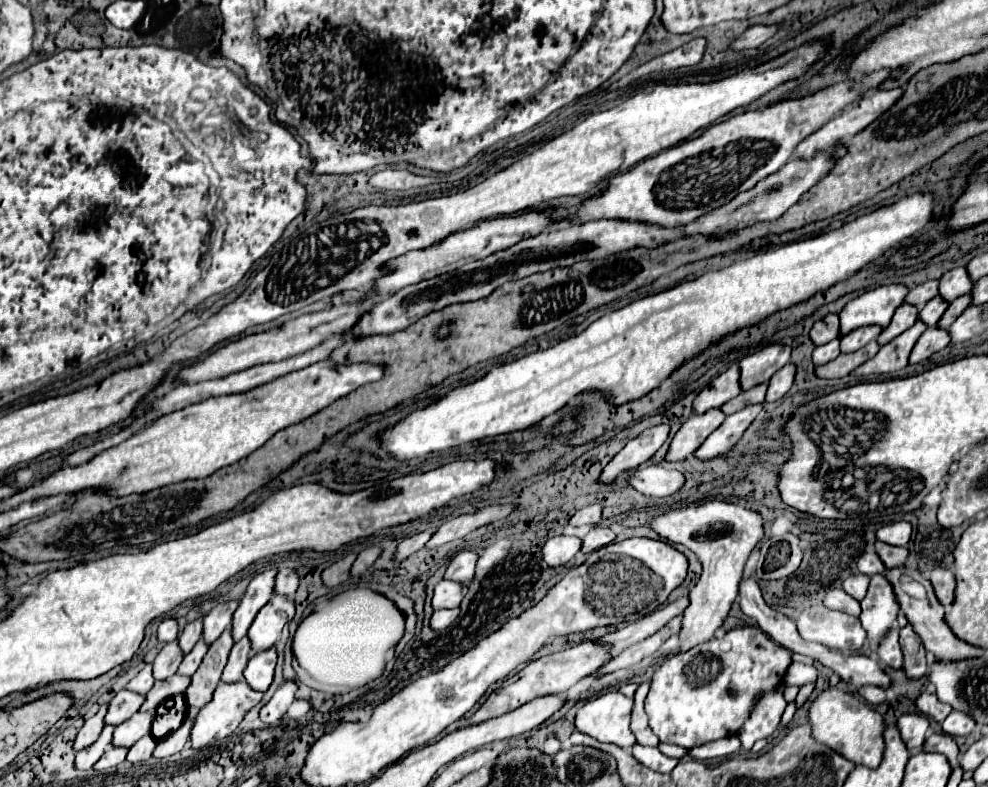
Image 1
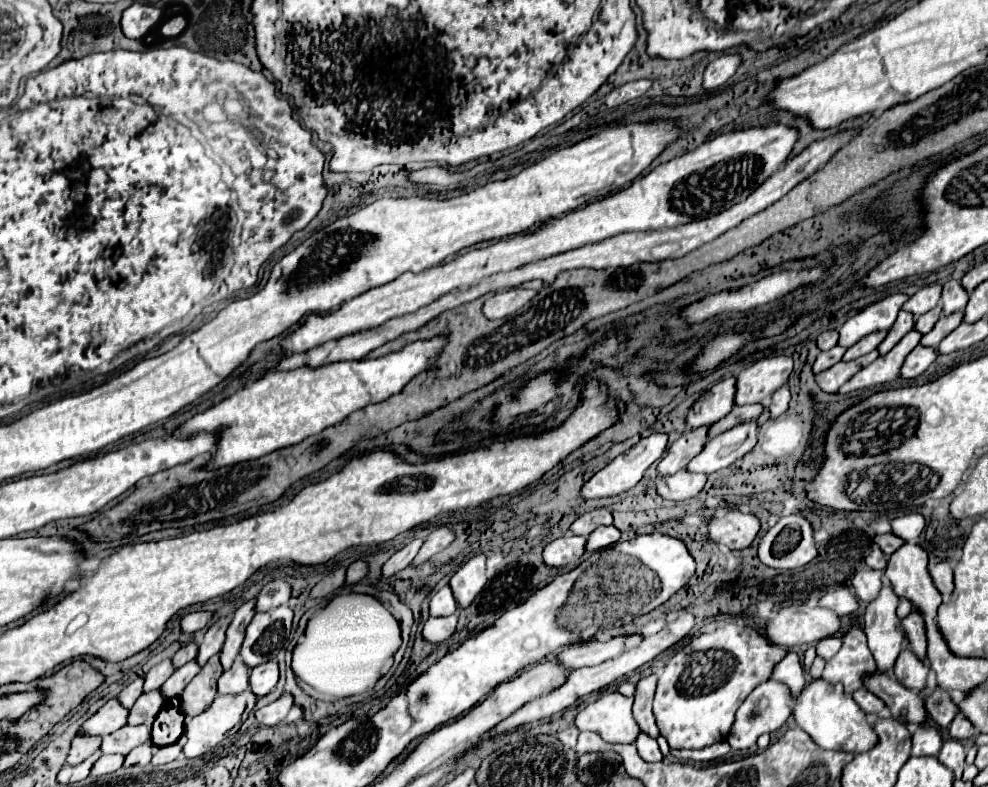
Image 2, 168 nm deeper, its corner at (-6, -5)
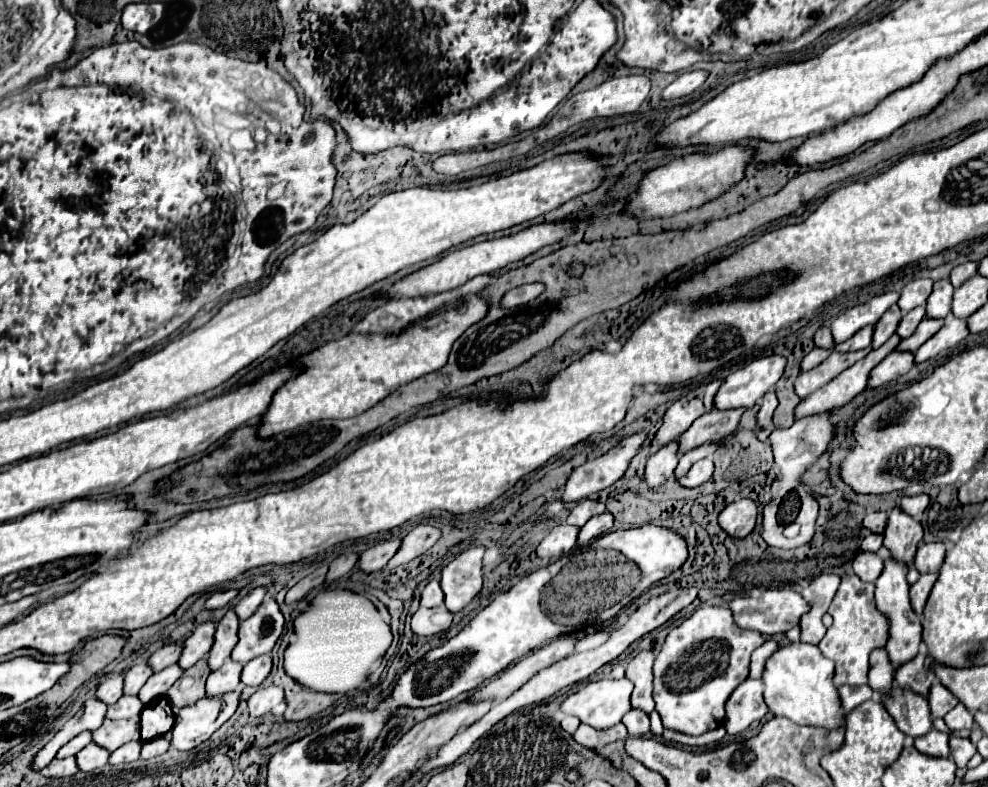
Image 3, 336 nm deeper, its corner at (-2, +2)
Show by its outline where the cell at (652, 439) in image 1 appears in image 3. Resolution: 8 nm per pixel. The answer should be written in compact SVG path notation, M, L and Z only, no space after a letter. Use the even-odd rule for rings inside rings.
M635 433L631 437L621 439L621 443L615 445L605 455L577 467L563 487L561 501L573 503L613 485L617 479L623 477L629 461L633 459L633 455L637 453L643 441L645 441L645 433Z

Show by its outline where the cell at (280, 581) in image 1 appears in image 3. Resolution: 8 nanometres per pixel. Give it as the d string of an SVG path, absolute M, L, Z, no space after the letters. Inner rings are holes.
M257 587L257 589L253 589L253 591L249 591L235 607L233 607L233 611L237 613L237 617L243 621L243 619L247 619L259 605L261 605L261 601L263 601L263 597L265 597L265 587Z

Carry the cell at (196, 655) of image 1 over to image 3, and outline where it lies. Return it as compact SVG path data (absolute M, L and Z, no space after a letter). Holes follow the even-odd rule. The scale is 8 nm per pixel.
M171 665L171 667L163 669L163 671L159 671L159 673L153 673L147 679L147 683L141 687L137 697L141 699L143 705L147 705L149 701L153 701L157 697L163 697L169 691L169 687L181 677L181 673L183 673L183 669L179 665Z

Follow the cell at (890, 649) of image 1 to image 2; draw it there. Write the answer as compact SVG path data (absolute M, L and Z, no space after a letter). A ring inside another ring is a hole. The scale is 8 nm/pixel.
M903 648L895 666L893 666L893 674L897 676L897 680L911 688L911 690L923 690L925 688L925 678L927 678L927 668L921 660L917 660L917 656L913 656L913 652L909 648Z

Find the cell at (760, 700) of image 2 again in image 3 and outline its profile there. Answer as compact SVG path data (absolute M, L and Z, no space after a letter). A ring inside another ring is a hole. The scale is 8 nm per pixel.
M747 679L727 699L727 715L723 725L729 735L737 735L745 731L753 721L763 719L765 713L767 705L763 701L761 679Z

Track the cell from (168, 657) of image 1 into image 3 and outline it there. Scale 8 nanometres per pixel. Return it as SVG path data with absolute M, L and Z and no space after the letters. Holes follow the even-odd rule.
M141 663L141 665L133 665L127 673L125 673L125 685L123 685L123 693L125 695L137 695L139 689L145 685L147 677L153 675L153 671Z

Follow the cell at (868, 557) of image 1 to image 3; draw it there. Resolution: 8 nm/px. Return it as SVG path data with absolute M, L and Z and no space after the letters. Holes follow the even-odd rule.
M867 533L861 541L863 551L879 551L883 545L883 535L881 533Z

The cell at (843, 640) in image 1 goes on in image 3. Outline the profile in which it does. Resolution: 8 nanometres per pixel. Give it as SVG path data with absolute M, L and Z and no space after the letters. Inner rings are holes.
M779 585L777 587L766 588L759 599L735 595L729 601L729 609L733 613L733 621L741 629L755 629L755 631L771 637L775 633L785 633L787 629L799 625L801 613L805 613L805 609L809 609L809 603L797 591L787 588L786 585Z

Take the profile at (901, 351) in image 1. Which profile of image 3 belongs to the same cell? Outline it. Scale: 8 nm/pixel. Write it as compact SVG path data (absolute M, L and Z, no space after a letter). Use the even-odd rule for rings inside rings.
M893 335L879 349L873 349L867 357L863 357L855 365L851 365L849 369L845 369L843 373L839 373L833 381L829 381L827 385L823 385L821 389L817 389L815 393L811 393L809 397L801 399L799 405L795 407L795 419L797 417L805 417L809 413L829 411L833 407L841 407L847 401L851 401L857 393L861 393L865 389L865 381L869 377L869 371L879 361L883 361L895 349L895 345L899 341L901 339L897 335Z

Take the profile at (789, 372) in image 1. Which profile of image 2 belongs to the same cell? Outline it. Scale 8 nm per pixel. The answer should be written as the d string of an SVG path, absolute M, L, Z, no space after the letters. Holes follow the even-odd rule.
M783 384L783 386L773 394L773 400L771 400L771 406L769 406L769 410L771 410L771 418L781 416L781 414L787 410L789 400L791 400L789 386L787 386L787 384Z

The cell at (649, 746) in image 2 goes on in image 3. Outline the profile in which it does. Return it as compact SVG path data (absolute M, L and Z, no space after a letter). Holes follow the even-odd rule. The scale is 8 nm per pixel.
M631 709L625 717L623 723L631 735L645 735L649 733L649 715L641 709Z

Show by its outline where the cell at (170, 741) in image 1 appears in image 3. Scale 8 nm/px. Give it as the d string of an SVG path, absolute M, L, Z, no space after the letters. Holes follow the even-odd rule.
M157 737L153 741L145 741L143 747L141 747L141 759L151 759L151 757L157 757L157 755L163 755L169 747L169 739L167 737ZM145 743L151 743L149 747L145 747Z

